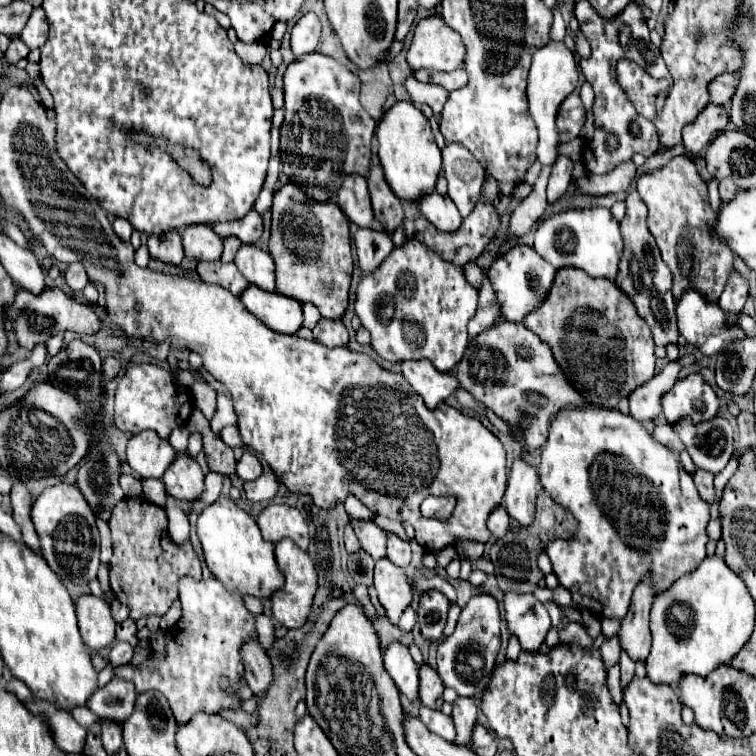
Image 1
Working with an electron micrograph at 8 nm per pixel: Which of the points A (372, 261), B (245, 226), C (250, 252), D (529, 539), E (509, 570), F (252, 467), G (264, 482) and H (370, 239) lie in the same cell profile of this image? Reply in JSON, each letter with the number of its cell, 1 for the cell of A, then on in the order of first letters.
{"A":1,"B":2,"C":3,"D":4,"E":4,"F":5,"G":6,"H":1}

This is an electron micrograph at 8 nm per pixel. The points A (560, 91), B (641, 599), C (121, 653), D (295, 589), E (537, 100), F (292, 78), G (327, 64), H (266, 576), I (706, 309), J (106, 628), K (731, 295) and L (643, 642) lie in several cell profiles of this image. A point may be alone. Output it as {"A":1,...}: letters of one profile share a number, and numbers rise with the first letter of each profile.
{"A":1,"B":2,"C":3,"D":4,"E":1,"F":5,"G":5,"H":6,"I":7,"J":8,"K":9,"L":2}

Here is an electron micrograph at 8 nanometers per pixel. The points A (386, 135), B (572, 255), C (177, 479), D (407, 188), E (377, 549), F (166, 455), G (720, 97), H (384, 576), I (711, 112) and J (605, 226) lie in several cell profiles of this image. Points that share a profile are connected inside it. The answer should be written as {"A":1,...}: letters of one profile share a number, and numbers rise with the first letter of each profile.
{"A":1,"B":2,"C":3,"D":1,"E":4,"F":5,"G":6,"H":7,"I":8,"J":2}

